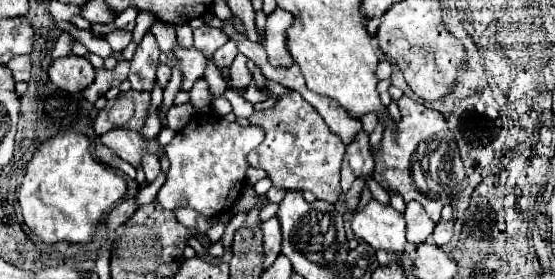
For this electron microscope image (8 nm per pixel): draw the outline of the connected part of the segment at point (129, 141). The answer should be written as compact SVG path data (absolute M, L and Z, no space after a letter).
M113 129L113 131L105 133L101 137L101 143L105 147L109 147L121 159L131 163L133 167L139 167L141 155L147 151L153 151L155 155L163 153L163 149L159 149L157 141L147 143L145 139L141 139L141 135L137 131L125 131L125 129Z

